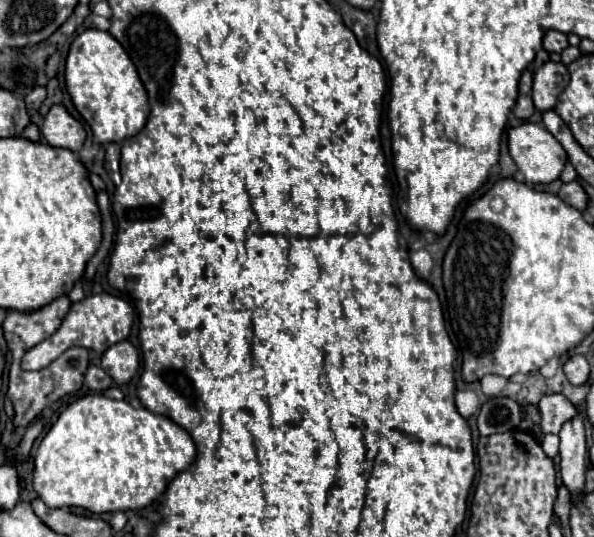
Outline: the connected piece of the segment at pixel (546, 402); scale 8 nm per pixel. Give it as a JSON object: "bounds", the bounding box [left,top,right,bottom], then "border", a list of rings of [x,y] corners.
{"bounds":[538,393,576,433],"border":[[[550,393],[544,395],[538,401],[540,411],[540,429],[542,433],[560,433],[562,425],[570,421],[570,417],[576,417],[576,405],[570,403],[562,393]]]}

